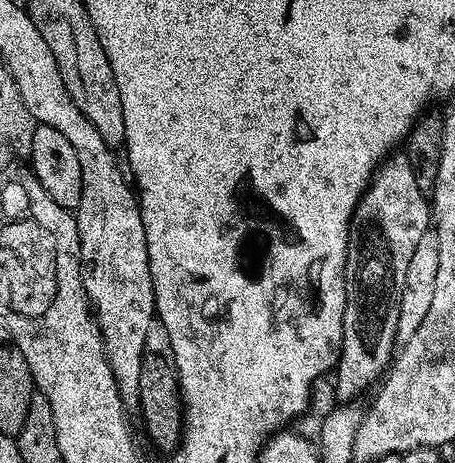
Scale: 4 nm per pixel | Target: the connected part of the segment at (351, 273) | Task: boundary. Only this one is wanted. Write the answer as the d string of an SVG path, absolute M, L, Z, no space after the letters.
M404 154L390 155L369 181L349 224L343 338L341 355L335 365L337 396L341 399L338 401L356 401L353 399L360 392L367 391L386 375L395 356L399 304L407 266L419 238L430 228L431 204L419 182L415 182L411 162Z

